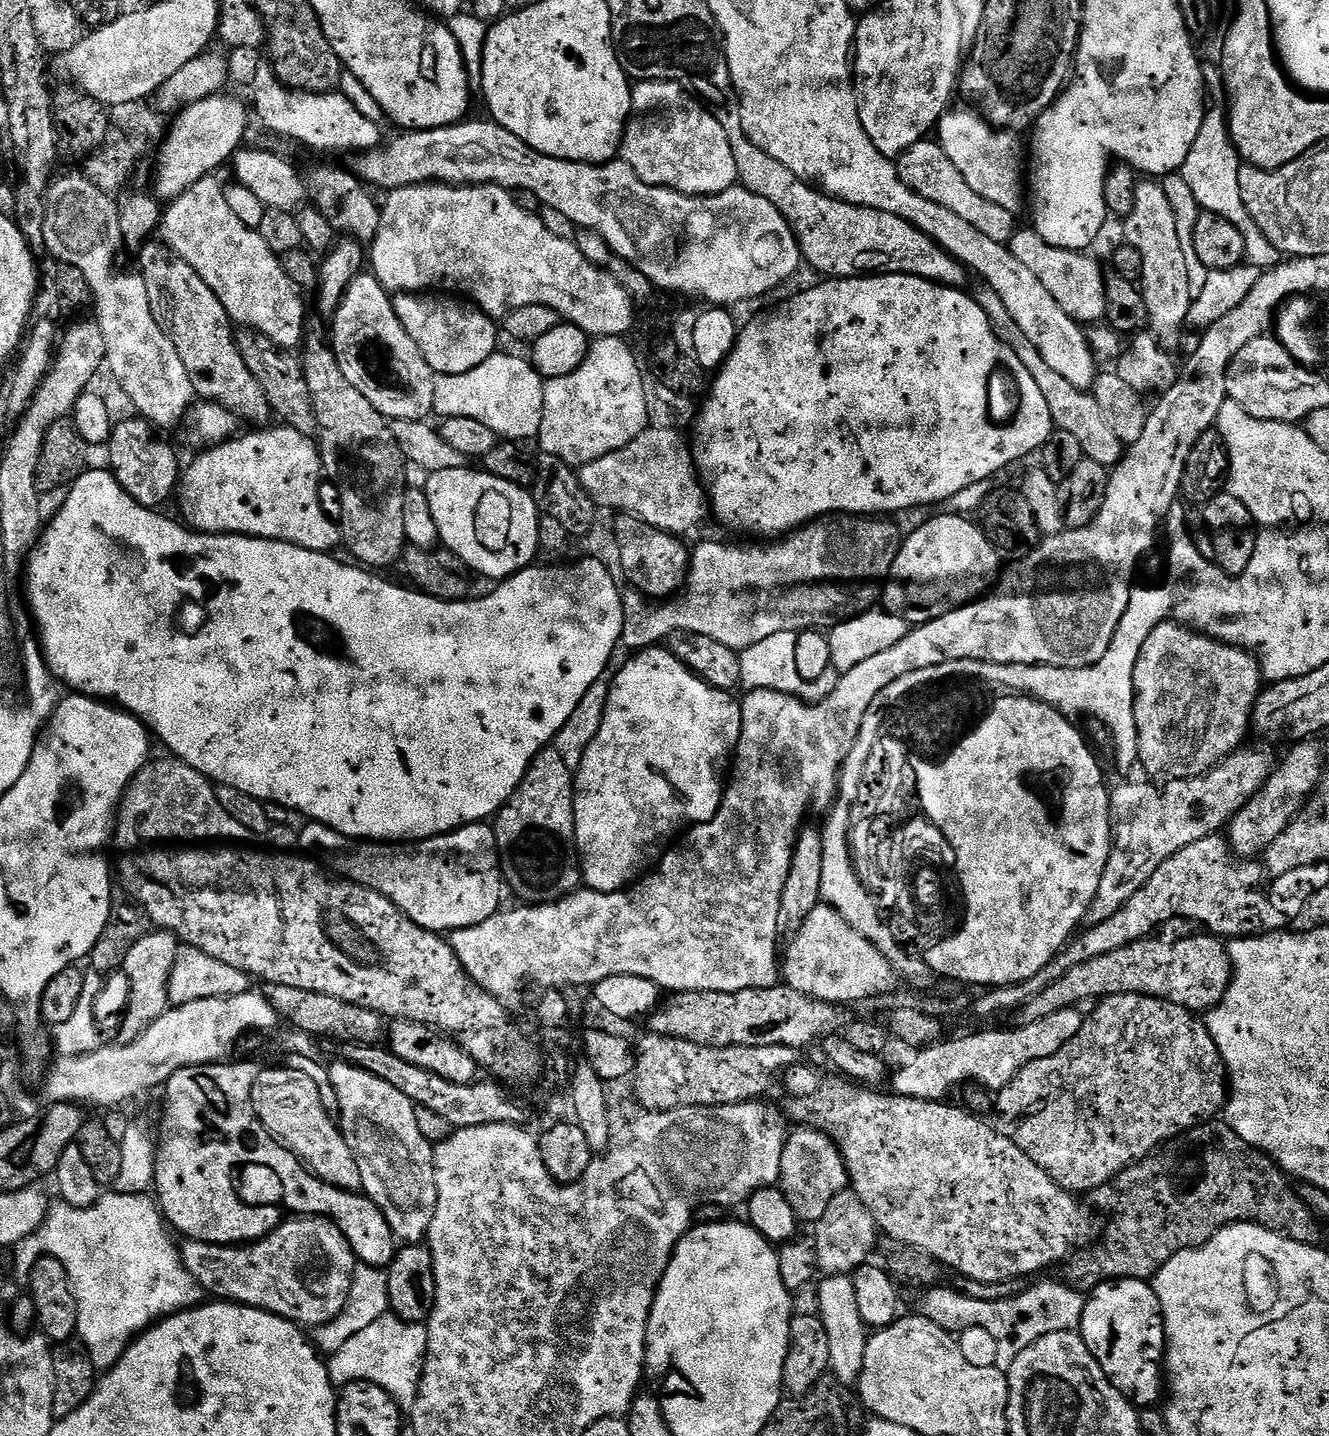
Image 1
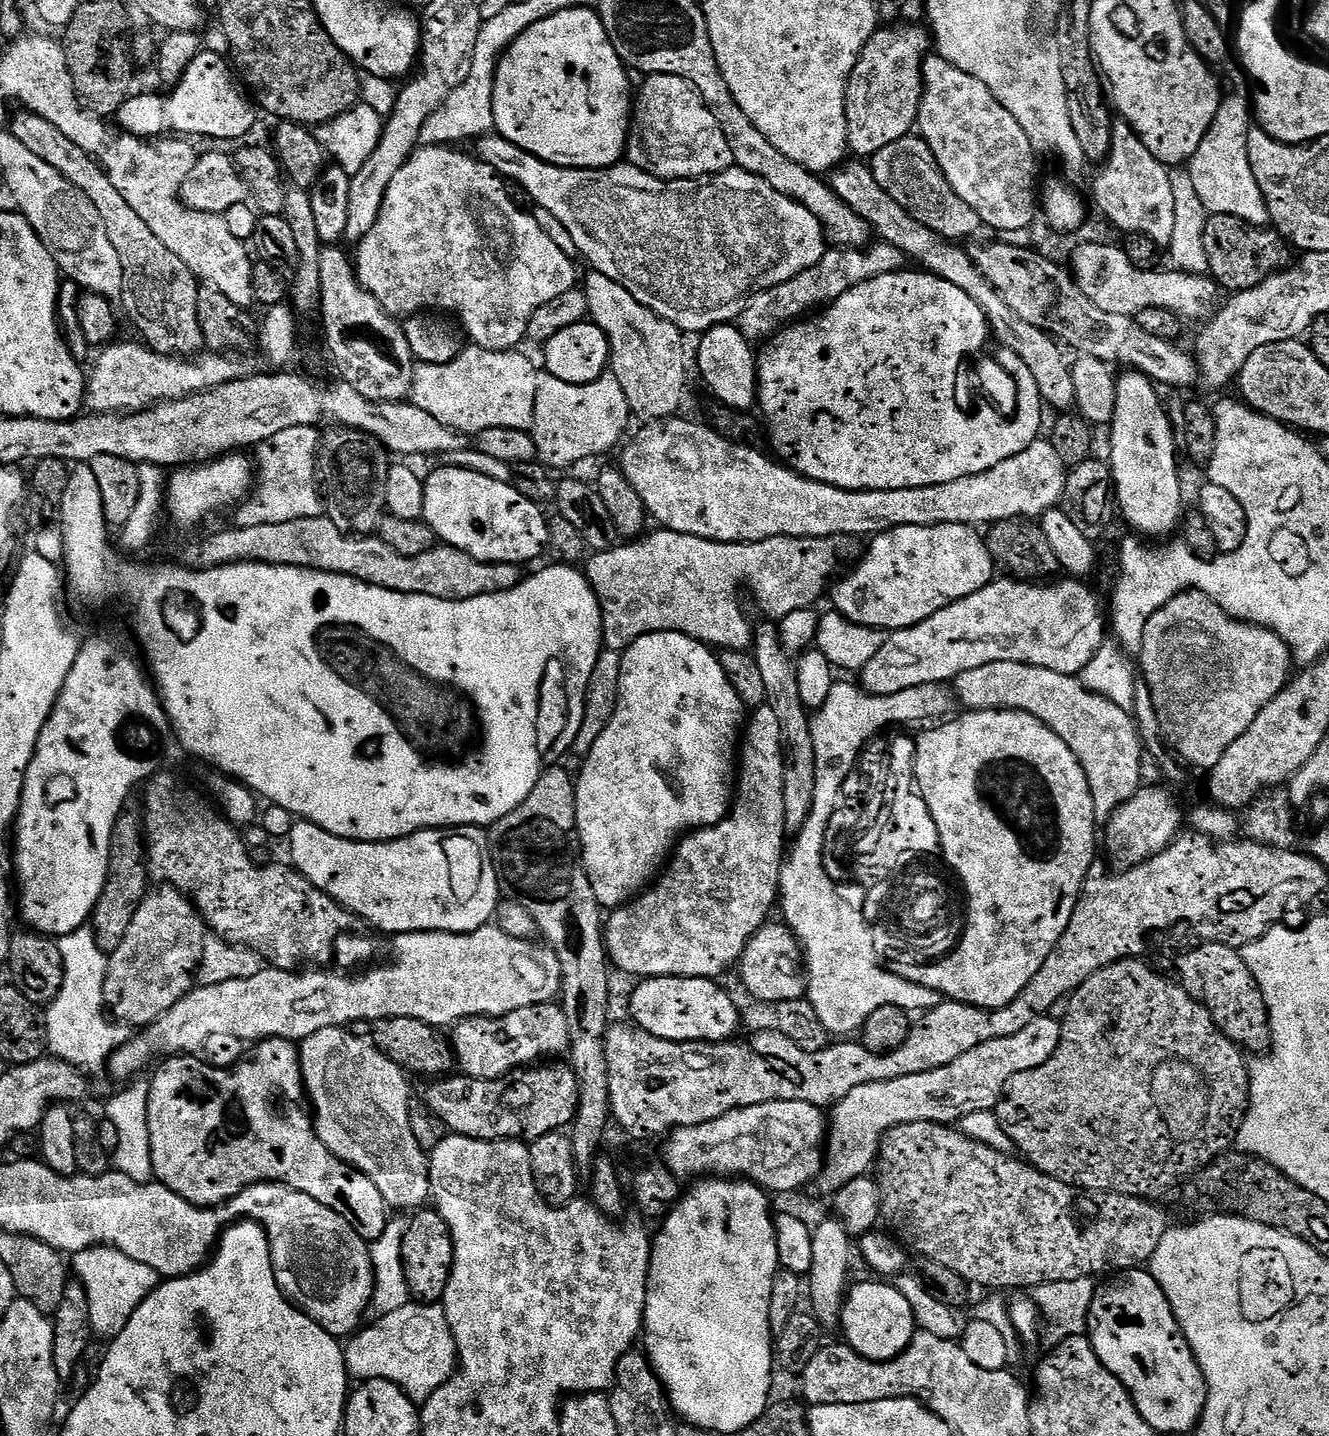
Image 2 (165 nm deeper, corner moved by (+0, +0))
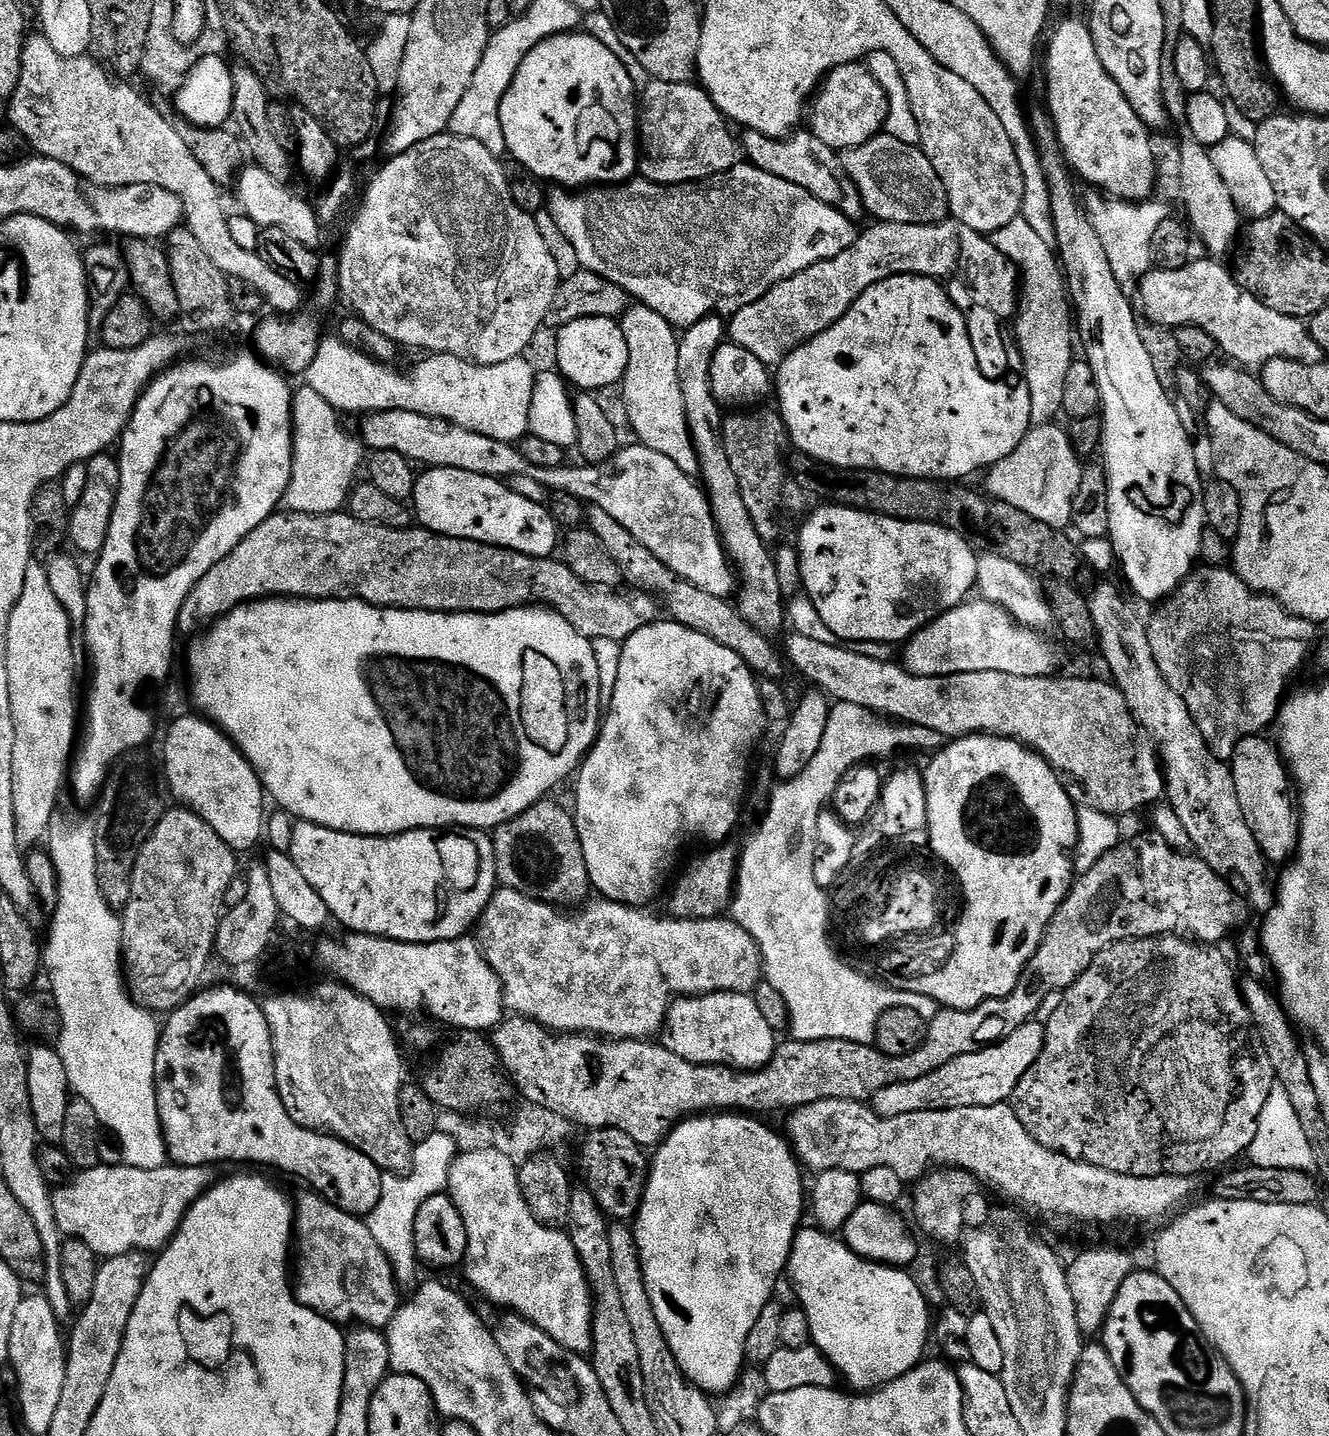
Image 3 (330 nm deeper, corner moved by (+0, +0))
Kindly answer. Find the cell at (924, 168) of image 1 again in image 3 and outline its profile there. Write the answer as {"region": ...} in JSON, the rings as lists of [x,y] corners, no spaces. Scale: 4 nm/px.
{"region":[[[881,134],[862,142],[862,146],[849,148],[842,156],[842,171],[851,180],[853,187],[864,203],[865,213],[880,222],[906,222],[907,224],[940,224],[949,219],[947,192],[943,188],[941,178],[935,173],[930,160],[922,148],[898,142],[898,138]]]}

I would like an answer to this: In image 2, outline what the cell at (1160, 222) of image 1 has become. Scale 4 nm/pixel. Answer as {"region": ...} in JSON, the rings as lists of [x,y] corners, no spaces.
{"region":[[[1116,122],[1112,125],[1112,141],[1110,154],[1103,161],[1100,173],[1092,184],[1092,196],[1100,207],[1100,212],[1116,228],[1121,228],[1121,233],[1137,232],[1146,234],[1146,238],[1154,238],[1154,242],[1162,250],[1167,249],[1173,237],[1174,229],[1174,199],[1170,188],[1170,171],[1150,150],[1146,150],[1146,142],[1137,134],[1130,125]]]}

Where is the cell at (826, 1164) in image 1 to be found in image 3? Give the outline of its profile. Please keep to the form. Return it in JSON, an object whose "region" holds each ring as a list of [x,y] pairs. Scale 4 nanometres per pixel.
{"region":[[[1029,1022],[1018,1026],[1005,1040],[996,1044],[977,1047],[975,1052],[954,1058],[938,1070],[926,1074],[926,1078],[914,1078],[914,1082],[898,1082],[878,1090],[870,1101],[873,1112],[879,1116],[918,1114],[922,1110],[946,1110],[970,1106],[994,1106],[1003,1104],[1011,1097],[1018,1082],[1030,1070],[1044,1045],[1044,1027]]]}

